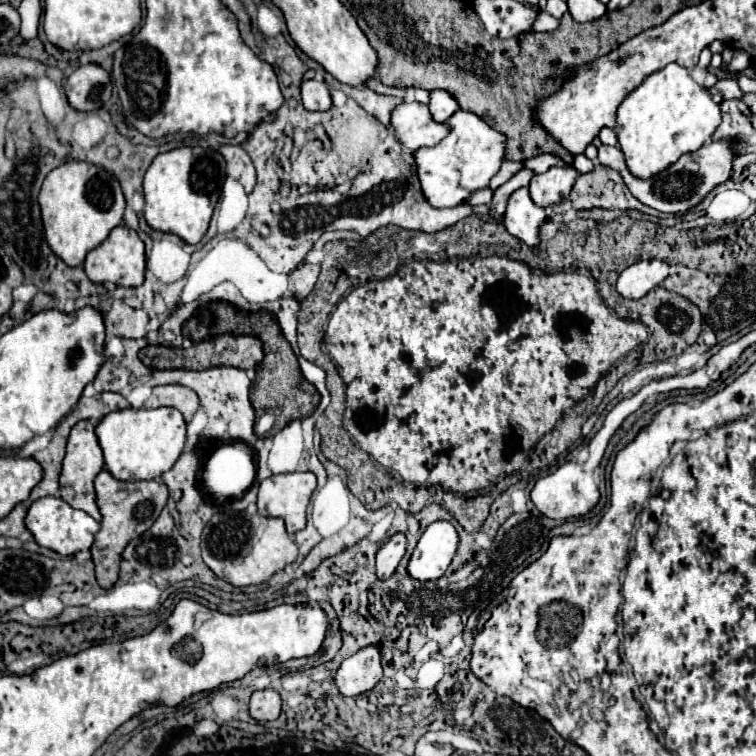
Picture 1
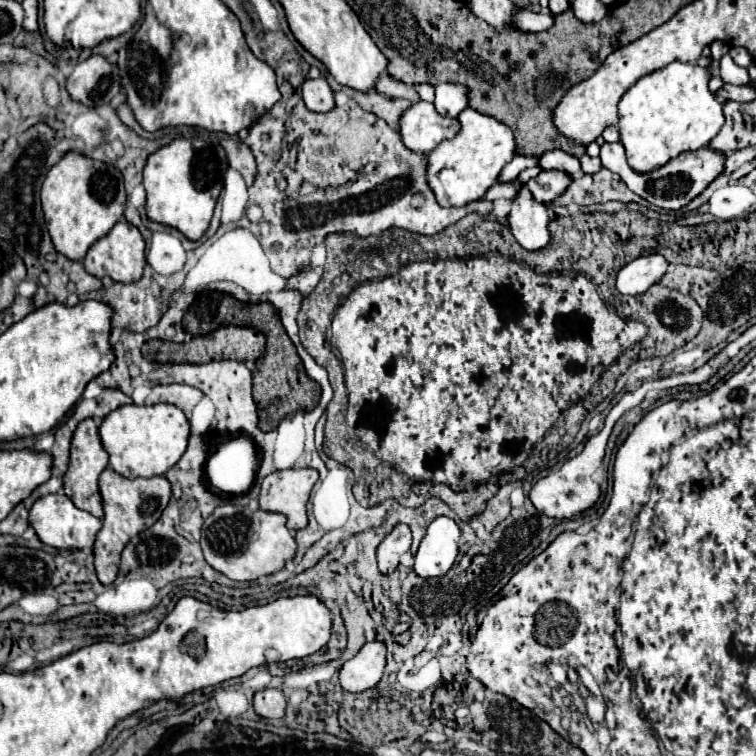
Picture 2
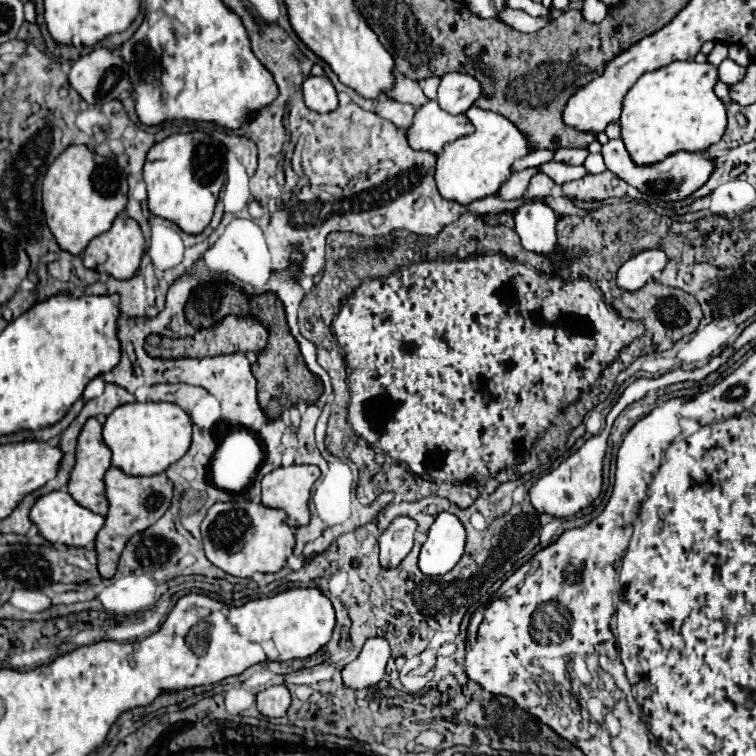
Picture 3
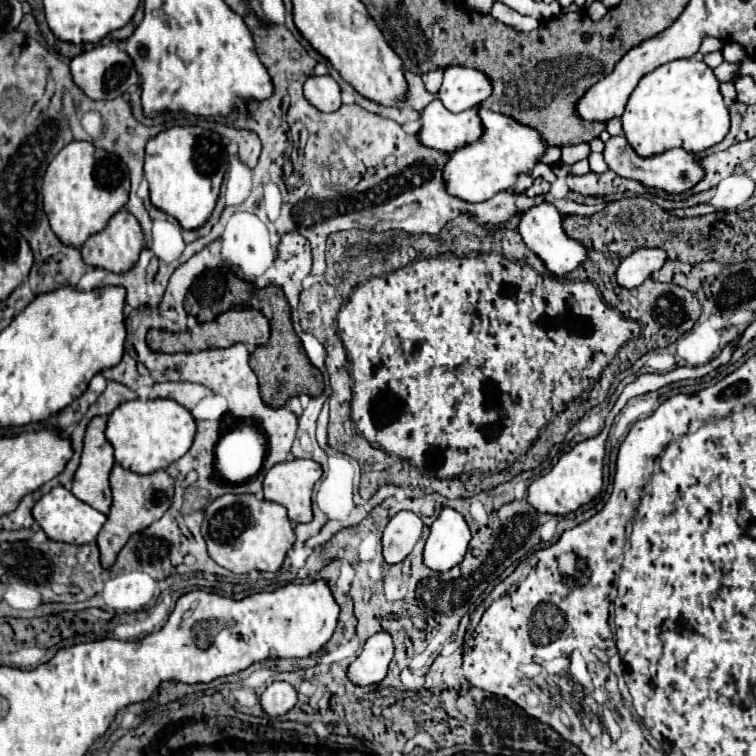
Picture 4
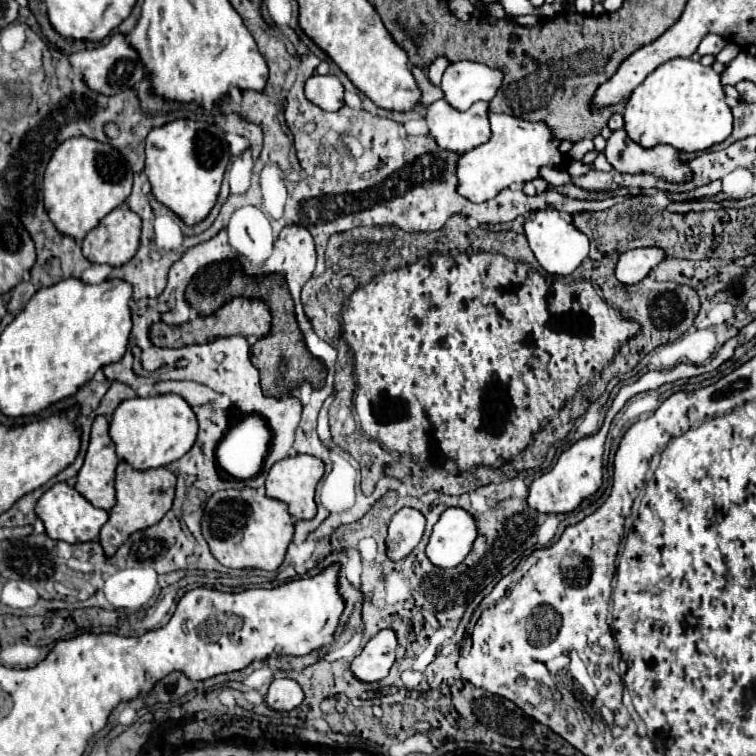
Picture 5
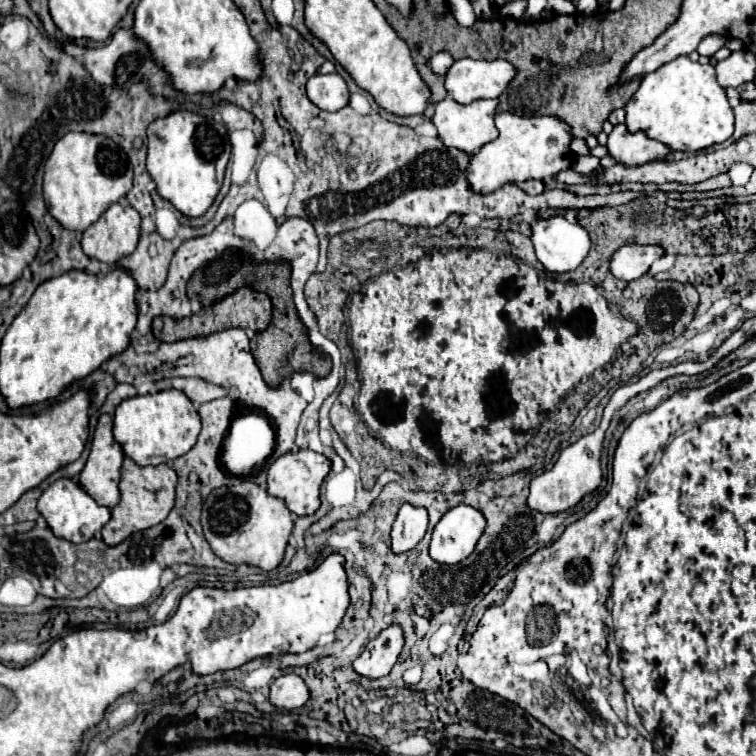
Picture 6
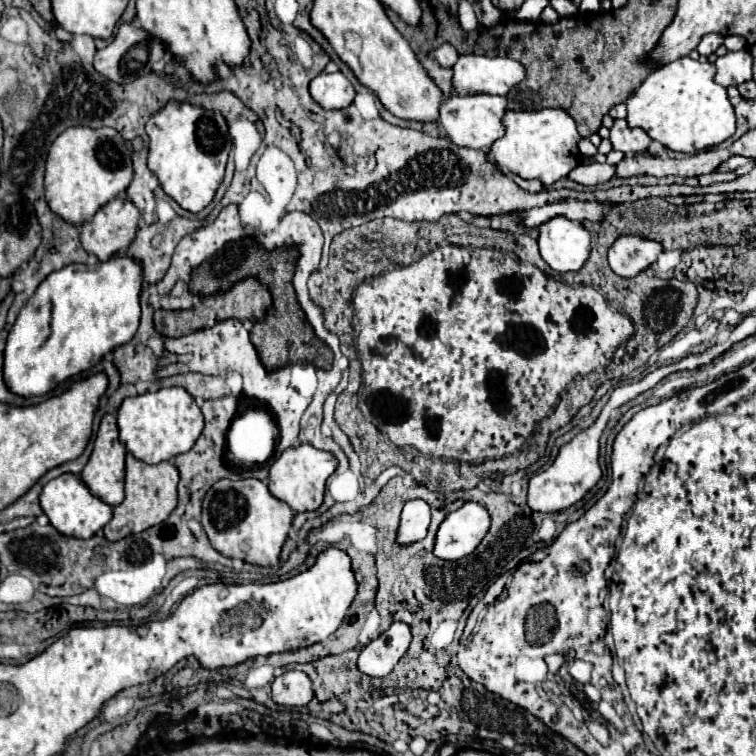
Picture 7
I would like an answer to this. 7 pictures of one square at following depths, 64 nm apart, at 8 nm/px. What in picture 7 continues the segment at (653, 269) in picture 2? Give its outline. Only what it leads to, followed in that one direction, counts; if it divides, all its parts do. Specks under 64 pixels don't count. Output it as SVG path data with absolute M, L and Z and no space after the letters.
M620 236L608 252L610 268L622 278L634 278L656 262L662 252L662 244L640 236Z

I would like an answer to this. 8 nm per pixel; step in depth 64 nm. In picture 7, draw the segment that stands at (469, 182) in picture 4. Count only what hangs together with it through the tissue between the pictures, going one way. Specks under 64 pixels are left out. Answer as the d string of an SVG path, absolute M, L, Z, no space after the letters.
M508 110L504 114L504 130L506 134L498 138L488 150L488 160L494 162L494 166L504 174L510 172L524 180L536 178L544 186L552 186L556 180L566 178L568 172L580 164L580 152L576 148L580 134L576 130L576 122L564 110Z

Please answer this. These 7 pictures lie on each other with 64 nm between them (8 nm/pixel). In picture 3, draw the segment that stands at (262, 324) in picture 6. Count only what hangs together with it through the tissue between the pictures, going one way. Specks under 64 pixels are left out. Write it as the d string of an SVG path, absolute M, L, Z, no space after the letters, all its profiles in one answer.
M226 316L216 326L198 330L194 336L186 336L186 338L178 338L178 340L152 334L146 338L144 350L152 358L208 358L208 356L216 356L216 354L234 354L234 352L258 354L264 350L266 340L268 340L268 332L256 318Z

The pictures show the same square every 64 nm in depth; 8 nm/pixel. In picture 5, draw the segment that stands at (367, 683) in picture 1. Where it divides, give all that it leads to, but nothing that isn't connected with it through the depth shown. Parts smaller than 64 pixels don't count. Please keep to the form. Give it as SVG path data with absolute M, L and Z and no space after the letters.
M380 630L368 640L362 654L354 658L350 670L362 682L378 682L388 676L390 666L394 664L398 642L392 630Z

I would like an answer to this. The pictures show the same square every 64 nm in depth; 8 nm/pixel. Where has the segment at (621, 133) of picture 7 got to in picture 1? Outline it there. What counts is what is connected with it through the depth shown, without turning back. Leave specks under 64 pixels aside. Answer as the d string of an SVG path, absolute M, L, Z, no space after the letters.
M722 138L722 140L710 140L706 142L700 150L696 150L694 154L684 154L680 156L680 160L676 164L672 164L668 170L660 172L658 176L650 178L650 180L638 180L634 178L624 164L624 156L622 150L612 148L612 146L600 146L598 148L598 162L620 170L626 186L630 188L630 192L646 206L658 210L658 212L666 212L666 214L678 214L678 212L686 212L694 206L698 206L718 184L724 184L726 180L730 180L732 176L732 162L736 158L736 150L734 150L736 138Z

